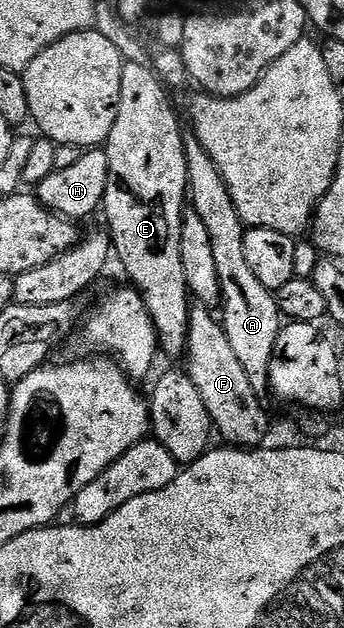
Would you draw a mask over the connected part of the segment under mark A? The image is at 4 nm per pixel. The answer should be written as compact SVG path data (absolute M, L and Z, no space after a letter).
M184 136L184 155L190 180L188 201L196 215L200 215L200 220L204 222L208 235L212 238L216 271L220 274L220 320L228 335L228 343L232 343L232 352L244 366L248 383L252 383L252 387L262 395L267 392L270 383L272 351L276 347L276 339L284 324L284 318L278 309L278 299L248 268L248 263L244 259L246 229L236 211L236 203L232 203L232 195L228 195L228 183L224 183L216 163L212 163L212 157L208 155L208 151L204 151L198 137Z

